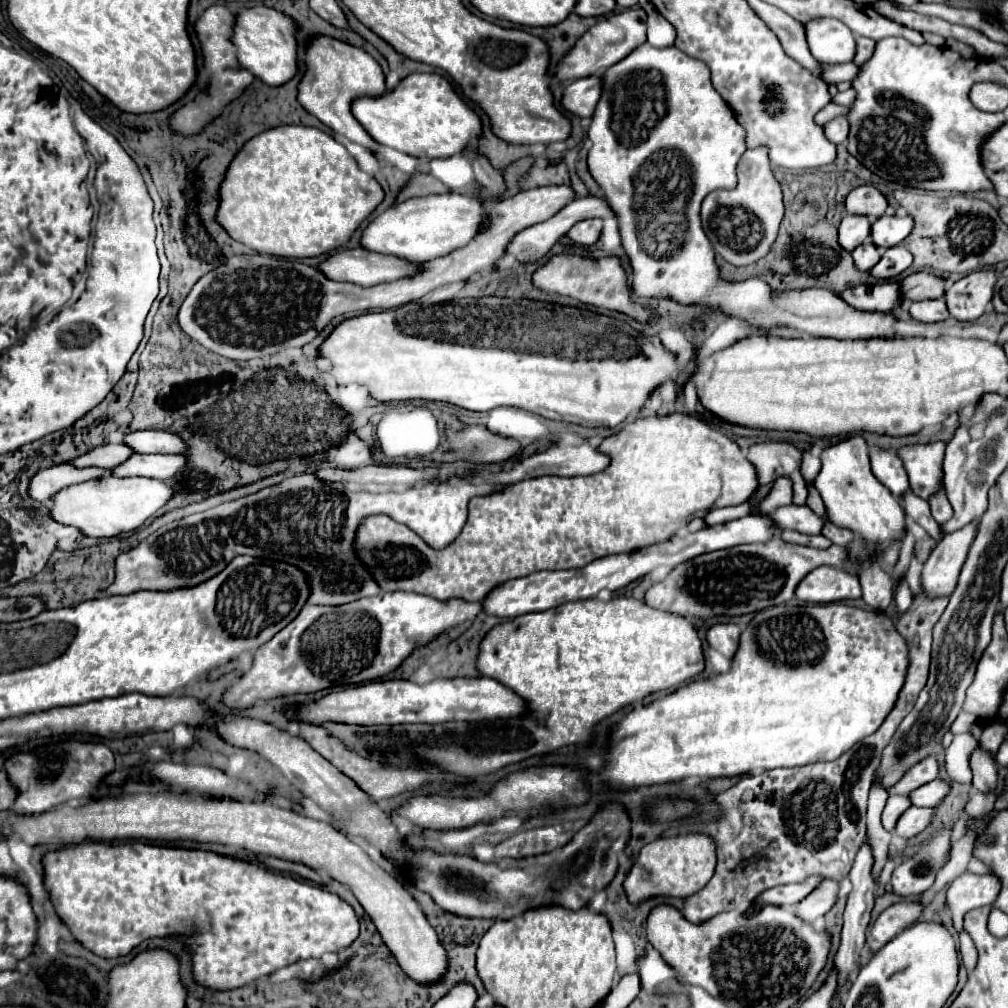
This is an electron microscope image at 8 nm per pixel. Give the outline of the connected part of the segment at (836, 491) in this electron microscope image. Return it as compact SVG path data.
M854 435L836 445L826 447L820 459L822 467L818 477L814 479L814 487L822 495L832 523L836 523L838 527L852 529L870 543L886 543L902 537L906 529L904 511L900 503L892 497L892 493L872 475L868 445L862 435Z

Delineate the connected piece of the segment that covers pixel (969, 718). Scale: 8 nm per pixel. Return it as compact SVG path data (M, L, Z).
M962 711L962 713L956 717L956 721L952 723L950 731L952 731L952 735L970 733L970 729L972 729L972 725L974 725L974 723L978 723L978 715L968 713L968 711Z

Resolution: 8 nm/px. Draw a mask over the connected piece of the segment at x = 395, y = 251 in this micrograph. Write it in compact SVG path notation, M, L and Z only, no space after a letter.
M428 195L416 197L402 203L394 203L382 215L368 223L362 231L360 247L380 255L394 255L398 259L410 263L424 263L428 259L436 259L448 255L456 247L462 247L480 233L480 225L484 223L484 209L478 199L470 199L464 195Z

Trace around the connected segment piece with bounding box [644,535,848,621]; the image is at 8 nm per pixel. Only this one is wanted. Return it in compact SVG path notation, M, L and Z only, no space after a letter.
M774 535L766 543L736 545L730 549L704 553L676 565L660 583L654 583L646 591L644 601L650 607L672 611L688 619L706 621L712 617L738 617L790 601L800 579L820 565L832 565L838 569L848 567L848 549L832 545L820 551L804 545L784 543L780 535Z

